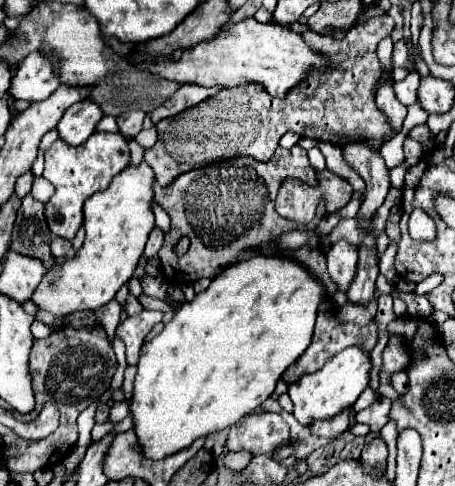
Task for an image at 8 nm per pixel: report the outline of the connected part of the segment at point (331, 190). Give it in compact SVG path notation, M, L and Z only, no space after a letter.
M329 170L317 172L317 186L315 188L319 192L319 198L325 200L327 212L331 212L331 214L341 210L351 198L349 182L345 182L343 178L331 174Z

